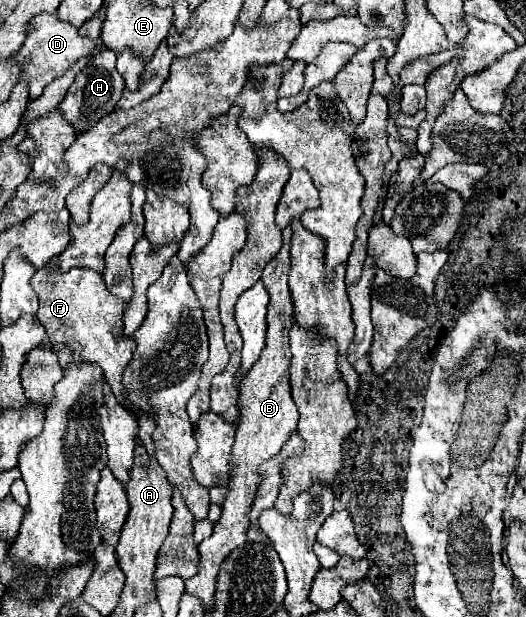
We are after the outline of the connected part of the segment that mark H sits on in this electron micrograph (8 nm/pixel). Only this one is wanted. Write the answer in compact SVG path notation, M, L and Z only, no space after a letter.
M105 49L97 57L93 57L89 61L89 65L79 73L75 83L69 87L69 93L65 95L65 99L61 101L61 105L59 105L61 113L63 113L63 117L67 117L67 121L73 125L73 129L77 133L81 133L83 129L89 129L89 125L95 125L101 117L107 117L115 109L117 101L121 99L125 81L121 77L121 73L115 69L115 59L117 59L117 55L109 49Z

